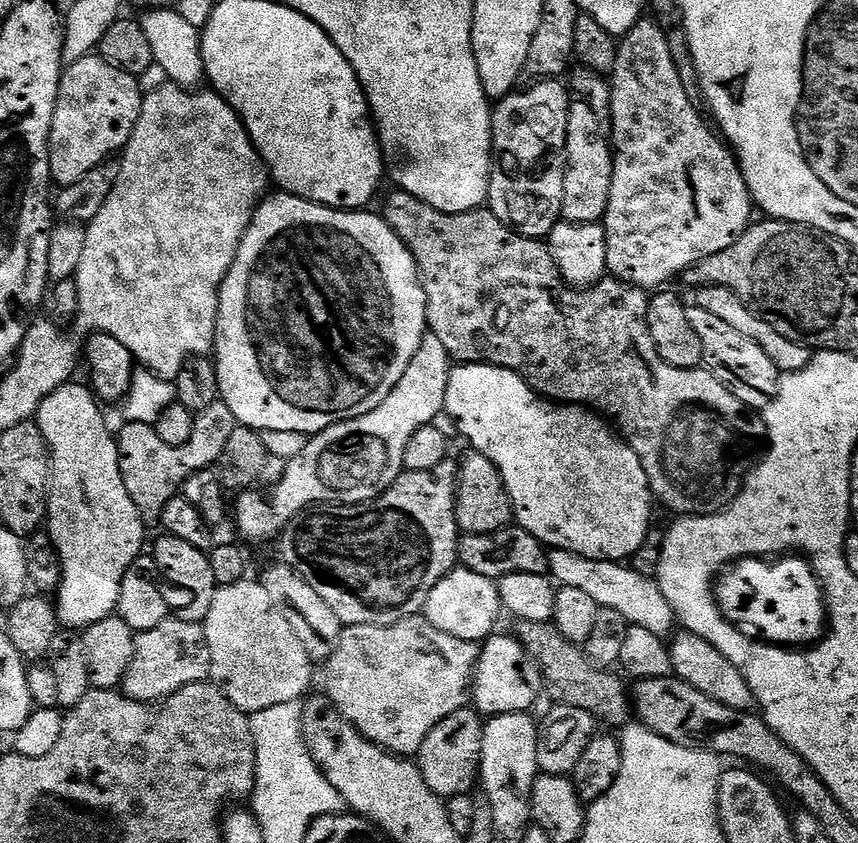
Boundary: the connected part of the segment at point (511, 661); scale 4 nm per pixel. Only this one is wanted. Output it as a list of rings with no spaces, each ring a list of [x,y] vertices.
[[[493,634],[483,641],[472,677],[470,700],[484,718],[528,712],[531,704],[542,696],[540,667],[528,657],[515,635],[500,635]]]

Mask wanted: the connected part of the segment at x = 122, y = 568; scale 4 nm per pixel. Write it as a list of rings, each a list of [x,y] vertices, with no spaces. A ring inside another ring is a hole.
[[[69,382],[54,390],[54,394],[50,394],[42,402],[34,417],[34,423],[42,430],[52,457],[46,531],[52,537],[52,544],[60,557],[61,579],[54,600],[58,605],[59,623],[68,630],[89,628],[94,622],[102,622],[102,618],[116,612],[122,578],[129,566],[145,551],[146,528],[138,506],[134,506],[126,490],[126,482],[122,482],[116,436],[108,429],[105,409],[96,399],[91,387],[76,383]]]

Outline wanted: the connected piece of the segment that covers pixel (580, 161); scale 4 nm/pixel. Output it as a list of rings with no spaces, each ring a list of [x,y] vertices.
[[[576,98],[568,111],[566,122],[566,163],[562,190],[561,217],[570,224],[599,224],[604,219],[610,202],[610,182],[614,174],[612,145],[606,125],[598,122],[598,114]]]

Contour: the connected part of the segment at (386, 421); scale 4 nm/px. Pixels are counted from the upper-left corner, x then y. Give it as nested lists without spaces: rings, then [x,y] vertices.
[[[426,334],[418,346],[418,354],[410,358],[410,366],[406,366],[406,374],[398,378],[398,386],[390,390],[388,397],[376,409],[370,414],[362,414],[342,424],[332,424],[326,430],[315,433],[309,439],[306,450],[302,450],[298,458],[288,461],[284,477],[271,489],[272,501],[269,504],[256,490],[245,490],[235,497],[234,520],[236,516],[236,528],[241,536],[239,539],[249,540],[252,544],[260,544],[263,540],[275,541],[290,520],[313,506],[369,504],[371,500],[377,500],[404,471],[406,445],[410,442],[410,434],[414,434],[414,430],[422,426],[433,423],[437,419],[435,416],[444,412],[449,371],[448,351],[444,349],[442,342],[438,342],[436,336]]]

